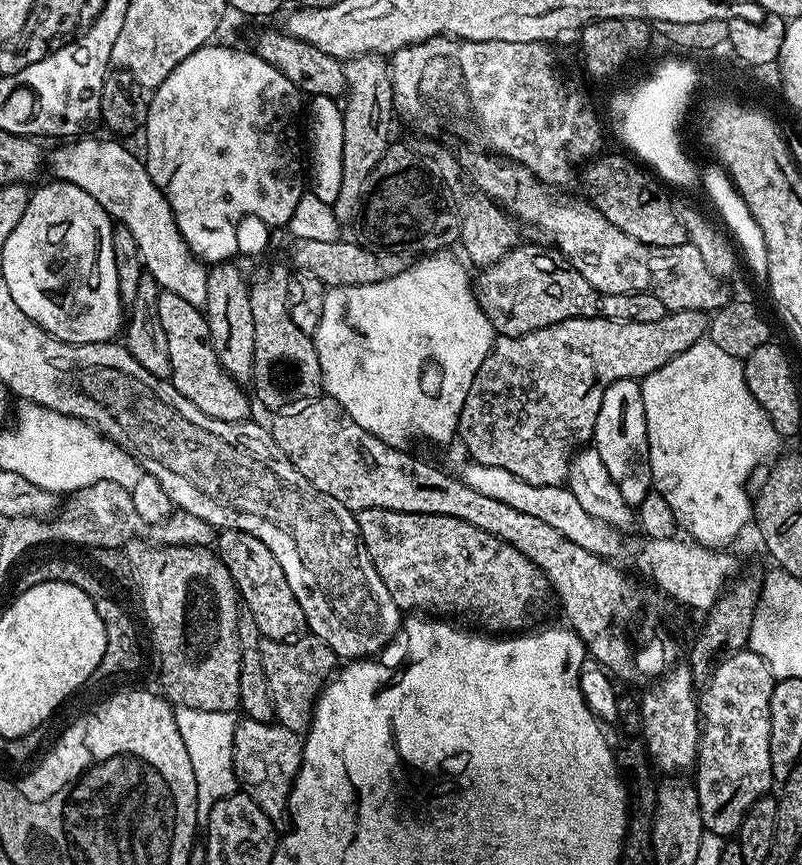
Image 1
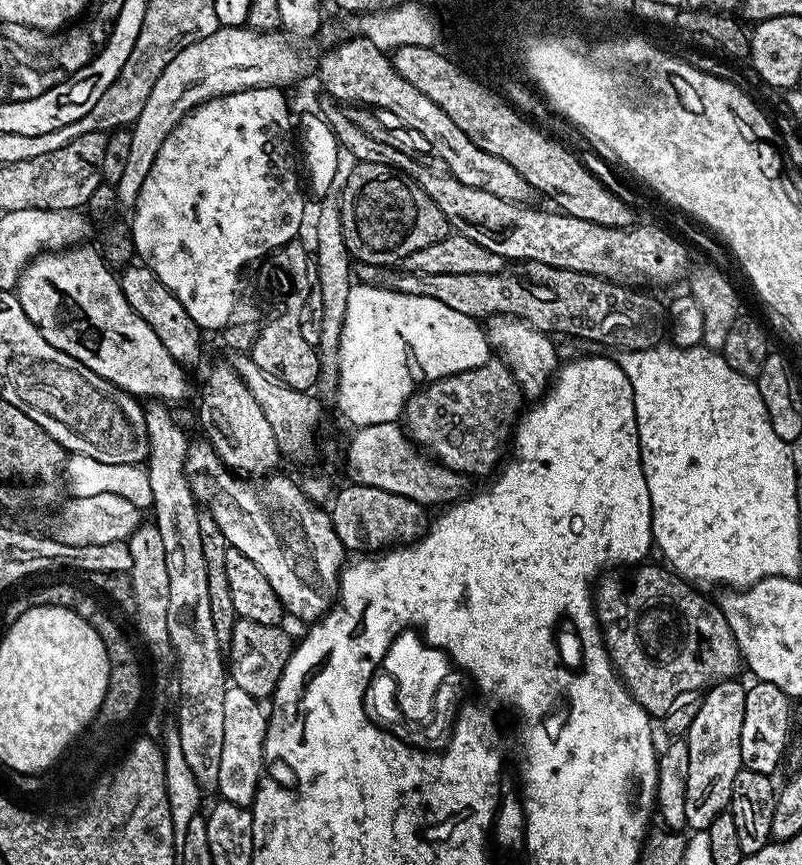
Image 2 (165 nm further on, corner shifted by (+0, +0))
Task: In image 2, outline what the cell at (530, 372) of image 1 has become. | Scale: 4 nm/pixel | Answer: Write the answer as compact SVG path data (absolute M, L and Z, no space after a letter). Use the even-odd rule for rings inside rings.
M490 358L482 366L441 380L433 380L431 384L417 388L404 406L402 424L421 449L427 450L447 468L461 474L469 474L468 472L476 472L479 468L495 469L501 463L500 451L503 448L505 451L510 425L521 411L520 402L522 403L522 393L511 370L501 359Z

